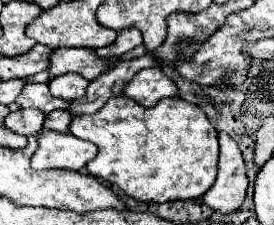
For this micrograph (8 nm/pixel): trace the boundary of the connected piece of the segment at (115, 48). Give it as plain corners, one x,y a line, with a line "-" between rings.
121,30
113,44
98,48
95,52
101,58
106,56
113,58
113,56
123,56
125,52
129,52
129,50
141,46
141,44
143,44
143,38
141,38
139,30

